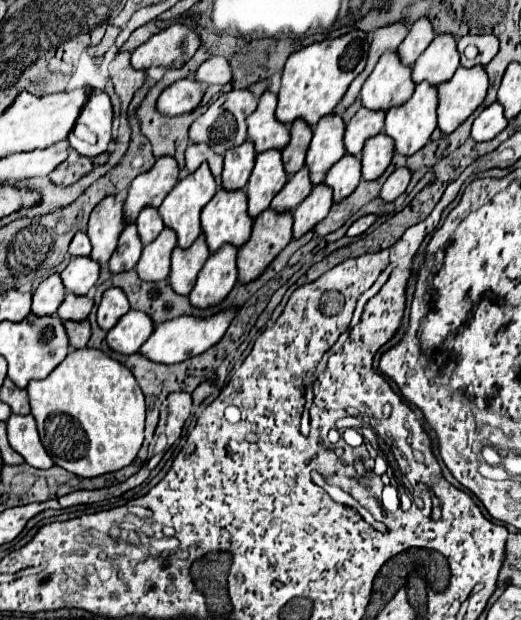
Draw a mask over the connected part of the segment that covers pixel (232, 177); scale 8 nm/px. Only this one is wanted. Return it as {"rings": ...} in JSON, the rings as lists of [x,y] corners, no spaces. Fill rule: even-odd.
{"rings":[[[242,143],[240,147],[232,147],[224,155],[224,171],[222,171],[222,189],[238,191],[244,189],[254,167],[256,153],[252,151],[252,143]]]}

